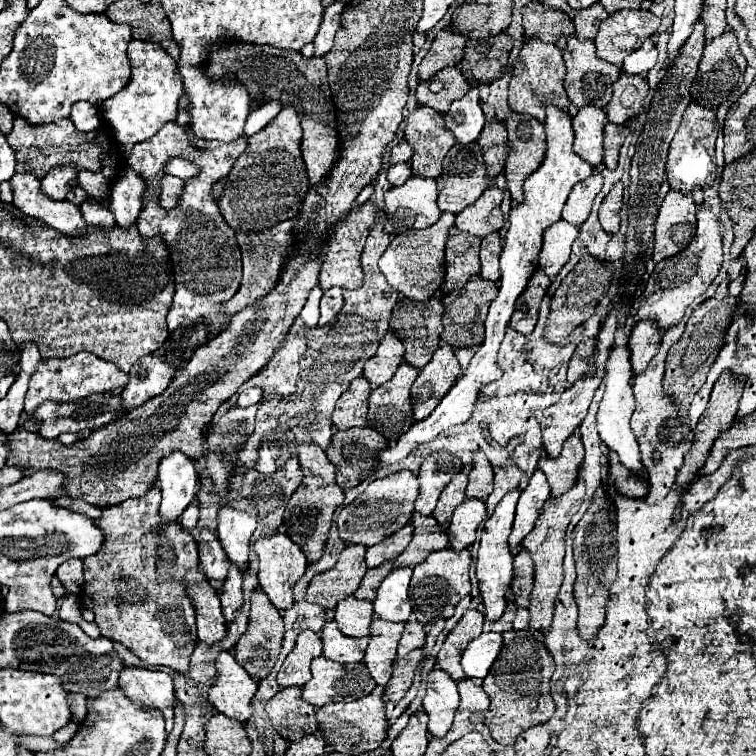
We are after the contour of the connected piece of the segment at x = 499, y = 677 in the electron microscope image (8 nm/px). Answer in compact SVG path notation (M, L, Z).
M523 629L503 633L503 649L493 669L483 681L483 689L491 699L489 711L483 715L483 723L491 729L491 735L497 743L509 745L515 743L517 735L525 733L529 727L547 723L553 717L555 703L551 697L551 675L555 671L553 657L549 655L543 635Z

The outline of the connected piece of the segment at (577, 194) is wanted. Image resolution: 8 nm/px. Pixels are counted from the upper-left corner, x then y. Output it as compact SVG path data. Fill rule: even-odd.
M593 173L589 179L577 183L575 189L571 191L565 207L563 207L563 219L575 227L581 227L587 221L587 217L591 213L593 199L601 191L601 187L603 187L601 173Z

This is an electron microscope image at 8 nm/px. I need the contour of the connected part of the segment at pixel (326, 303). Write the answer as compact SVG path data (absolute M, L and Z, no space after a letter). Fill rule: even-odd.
M333 287L329 289L327 293L323 293L321 297L321 319L319 319L319 325L325 327L333 321L333 317L339 315L343 307L343 291L341 287Z

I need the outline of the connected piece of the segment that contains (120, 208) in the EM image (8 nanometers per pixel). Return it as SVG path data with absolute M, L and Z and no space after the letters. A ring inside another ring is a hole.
M123 167L113 185L109 203L109 209L113 211L119 227L127 227L137 219L141 211L143 193L145 193L145 179L141 179L131 167Z

